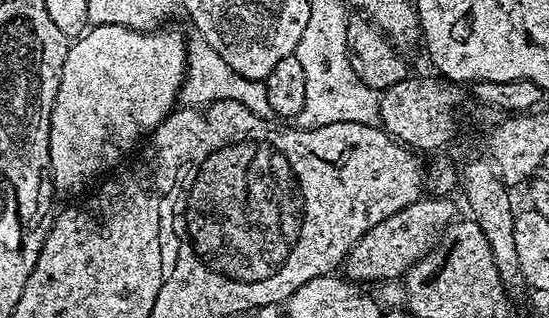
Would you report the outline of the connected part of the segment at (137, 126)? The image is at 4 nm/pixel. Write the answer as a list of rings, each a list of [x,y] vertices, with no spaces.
[[[97,24],[88,27],[68,47],[49,122],[51,183],[60,193],[79,188],[94,176],[102,177],[118,169],[136,151],[140,141],[154,132],[155,127],[176,107],[179,88],[187,73],[187,40],[177,29],[167,27],[138,32],[116,24]]]

